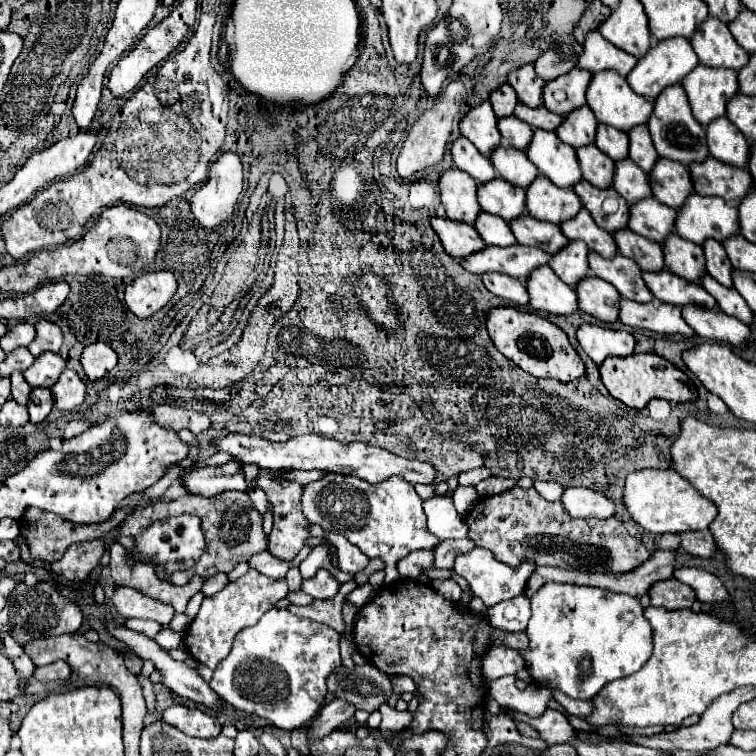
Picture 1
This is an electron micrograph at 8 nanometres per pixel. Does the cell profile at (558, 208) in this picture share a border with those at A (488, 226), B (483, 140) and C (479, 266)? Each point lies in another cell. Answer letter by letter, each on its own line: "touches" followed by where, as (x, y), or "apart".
A: apart
B: apart
C: apart

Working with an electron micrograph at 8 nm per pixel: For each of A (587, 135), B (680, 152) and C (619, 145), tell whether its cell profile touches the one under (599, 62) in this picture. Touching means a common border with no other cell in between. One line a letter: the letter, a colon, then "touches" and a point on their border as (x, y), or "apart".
A: apart
B: apart
C: apart

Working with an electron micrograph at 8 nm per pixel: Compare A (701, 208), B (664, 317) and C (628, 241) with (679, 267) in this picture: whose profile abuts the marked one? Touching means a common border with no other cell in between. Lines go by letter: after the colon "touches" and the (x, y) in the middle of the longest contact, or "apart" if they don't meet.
A: touches (687, 239)
B: apart
C: touches (663, 256)

